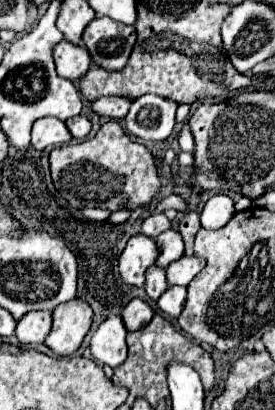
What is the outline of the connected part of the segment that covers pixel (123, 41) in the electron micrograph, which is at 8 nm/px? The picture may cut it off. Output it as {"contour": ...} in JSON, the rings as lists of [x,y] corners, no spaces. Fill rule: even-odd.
{"contour":[[[107,16],[95,18],[83,32],[93,62],[105,70],[123,70],[137,42],[135,26],[115,22]]]}

